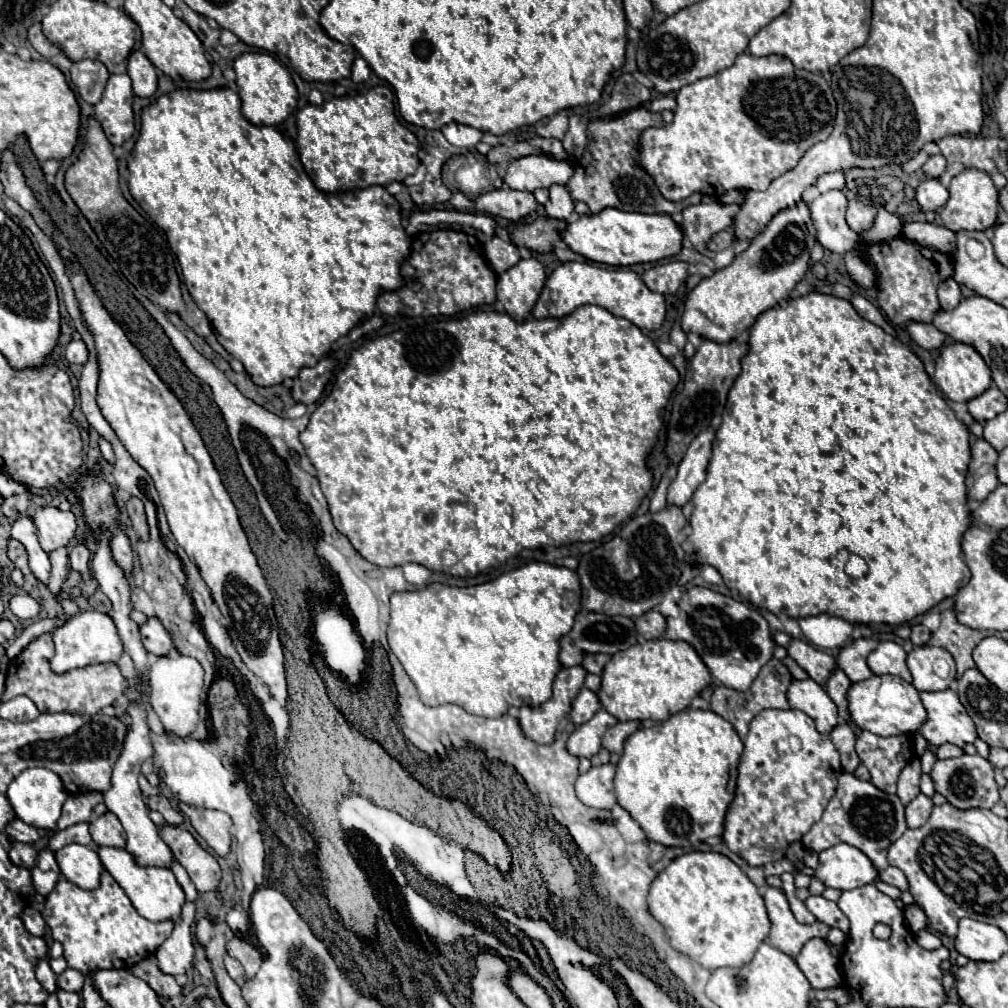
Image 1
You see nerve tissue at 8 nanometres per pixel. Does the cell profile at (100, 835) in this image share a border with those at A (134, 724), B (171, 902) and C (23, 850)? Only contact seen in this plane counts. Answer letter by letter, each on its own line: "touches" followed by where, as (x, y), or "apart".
A: touches (121, 825)
B: touches (110, 847)
C: apart

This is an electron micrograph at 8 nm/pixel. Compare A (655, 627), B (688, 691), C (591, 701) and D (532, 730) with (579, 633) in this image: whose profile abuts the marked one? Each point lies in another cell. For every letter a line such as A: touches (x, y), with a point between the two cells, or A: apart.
A: touches (636, 629)
B: touches (626, 649)
C: apart
D: touches (571, 666)

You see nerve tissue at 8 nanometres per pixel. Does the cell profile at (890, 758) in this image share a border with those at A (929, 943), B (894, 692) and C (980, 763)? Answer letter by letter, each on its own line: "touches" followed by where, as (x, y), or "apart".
A: apart
B: touches (882, 735)
C: apart

